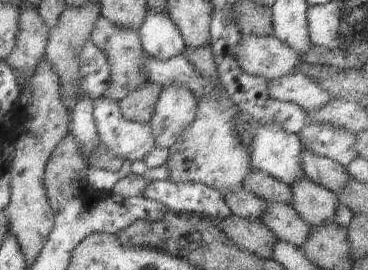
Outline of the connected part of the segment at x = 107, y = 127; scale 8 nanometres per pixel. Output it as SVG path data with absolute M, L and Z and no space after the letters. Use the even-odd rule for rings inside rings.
M103 97L95 101L94 118L100 141L121 162L145 161L144 157L156 148L151 126L125 119L118 103Z

